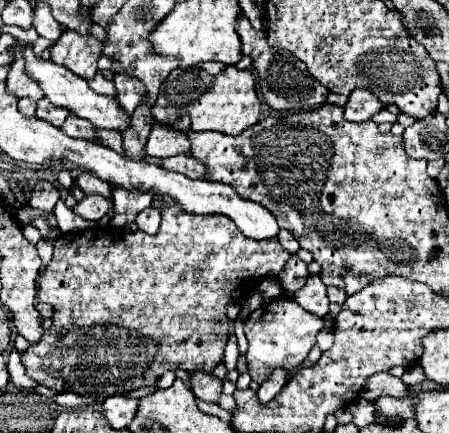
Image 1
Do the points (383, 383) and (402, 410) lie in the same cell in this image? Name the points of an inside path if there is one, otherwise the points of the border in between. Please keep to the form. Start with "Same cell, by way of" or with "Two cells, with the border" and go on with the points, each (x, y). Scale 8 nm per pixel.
Two cells, with the border (373, 402), (382, 395), (391, 396), (397, 399), (409, 399), (412, 397)

